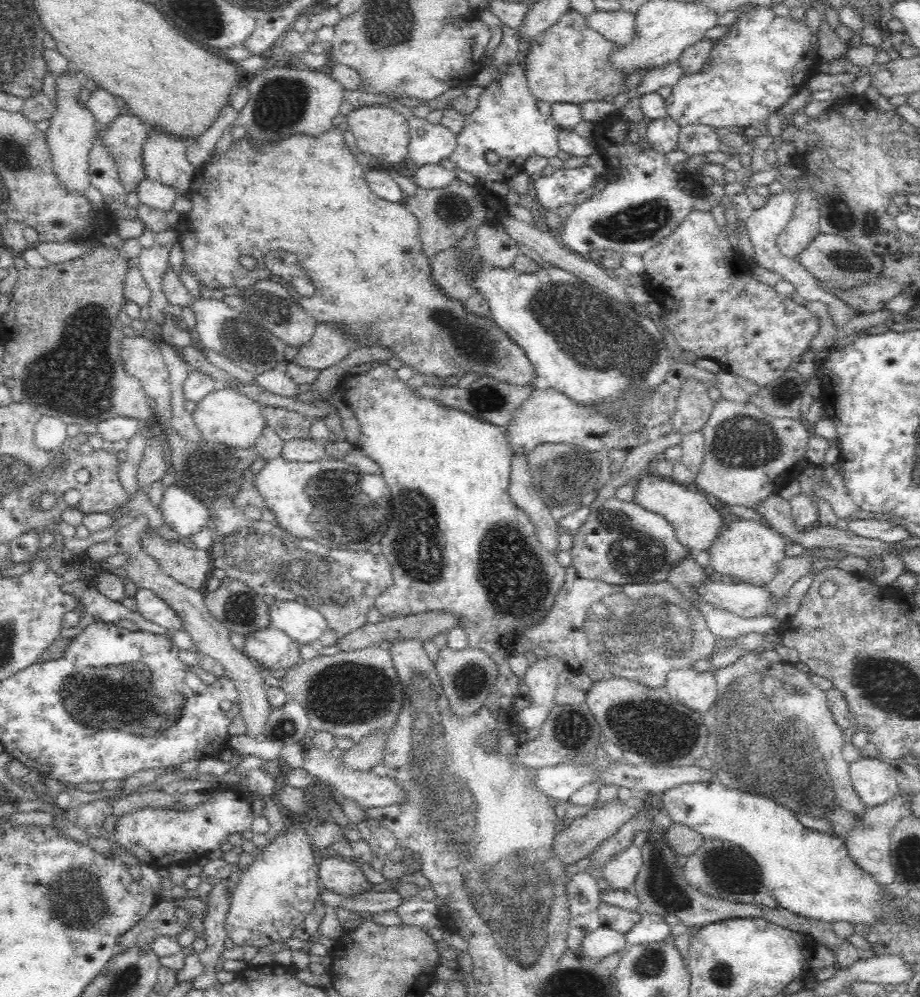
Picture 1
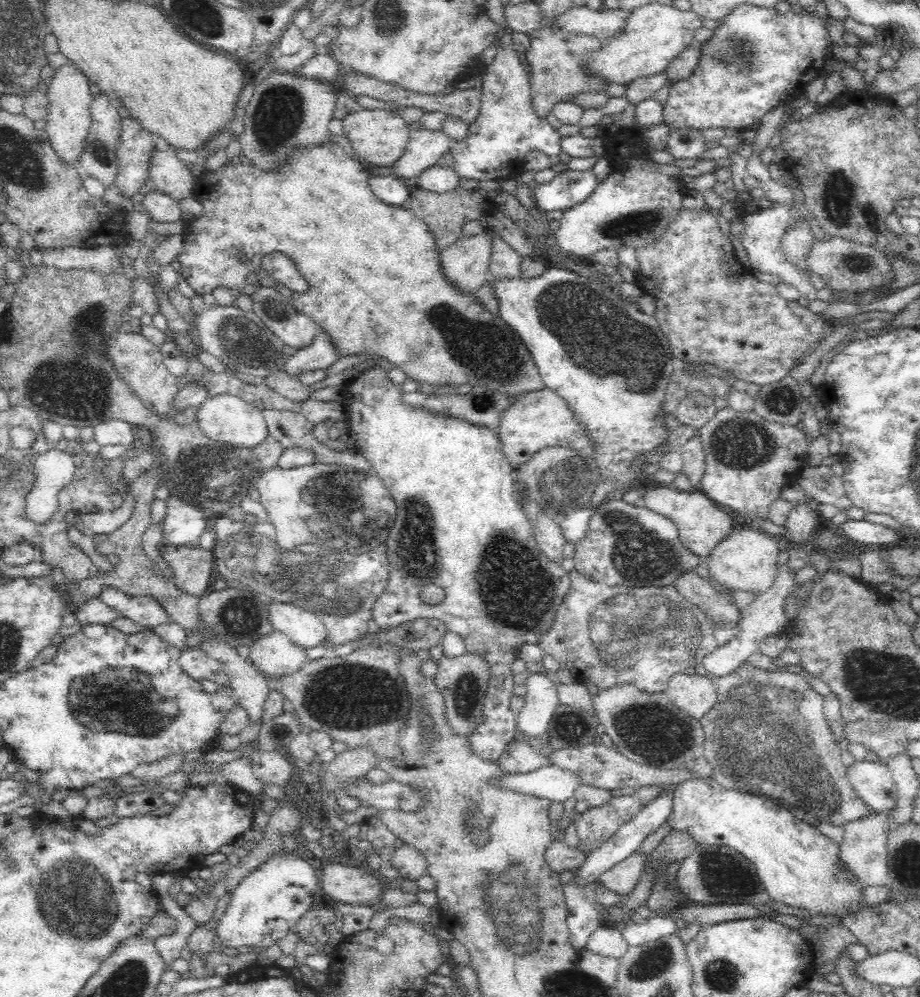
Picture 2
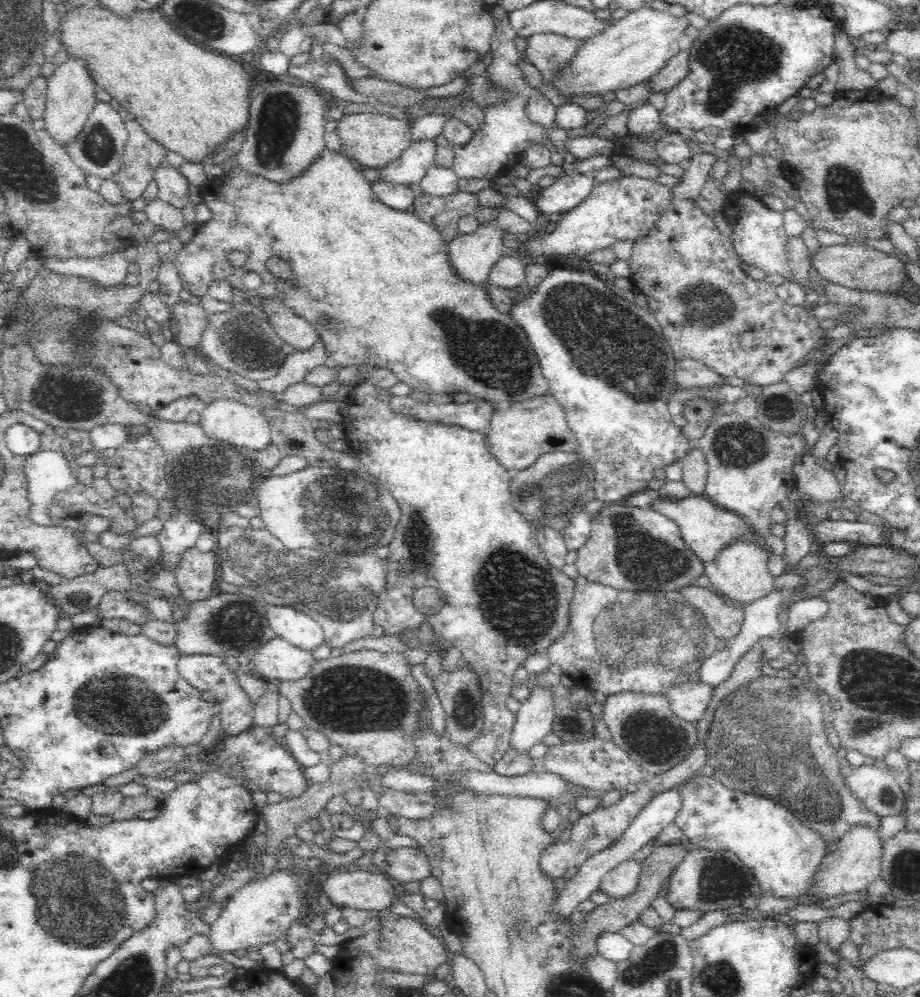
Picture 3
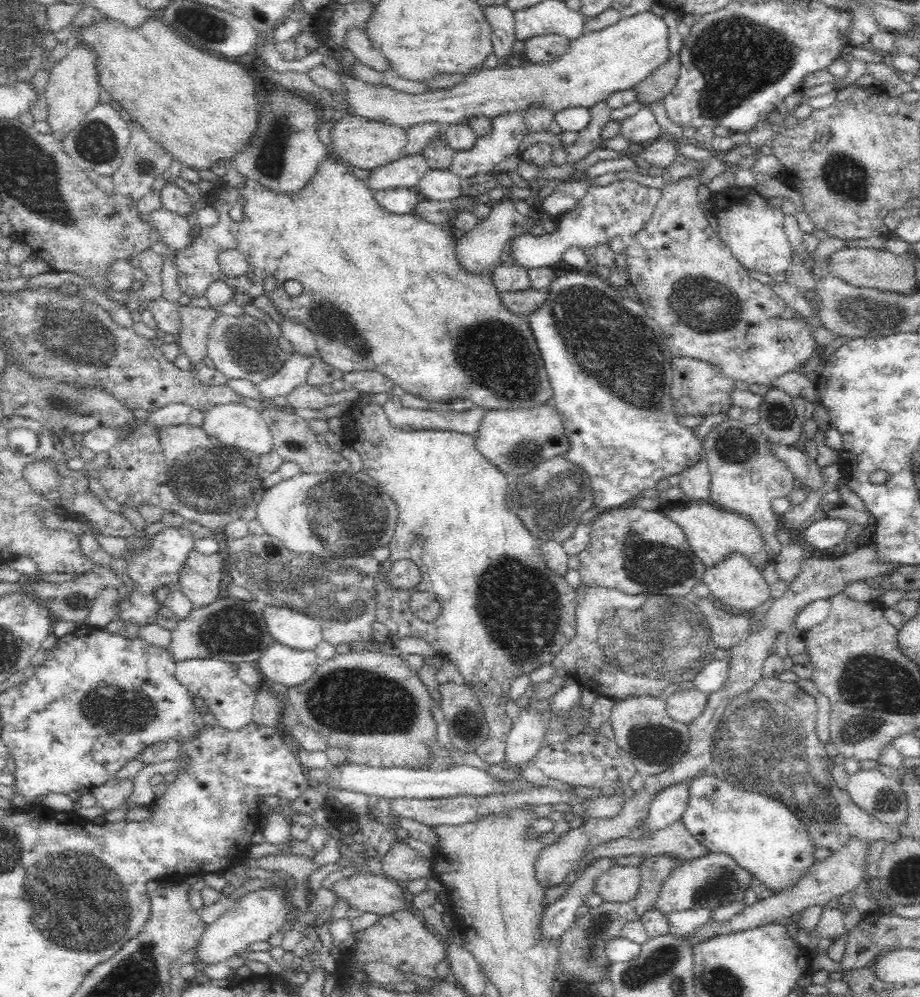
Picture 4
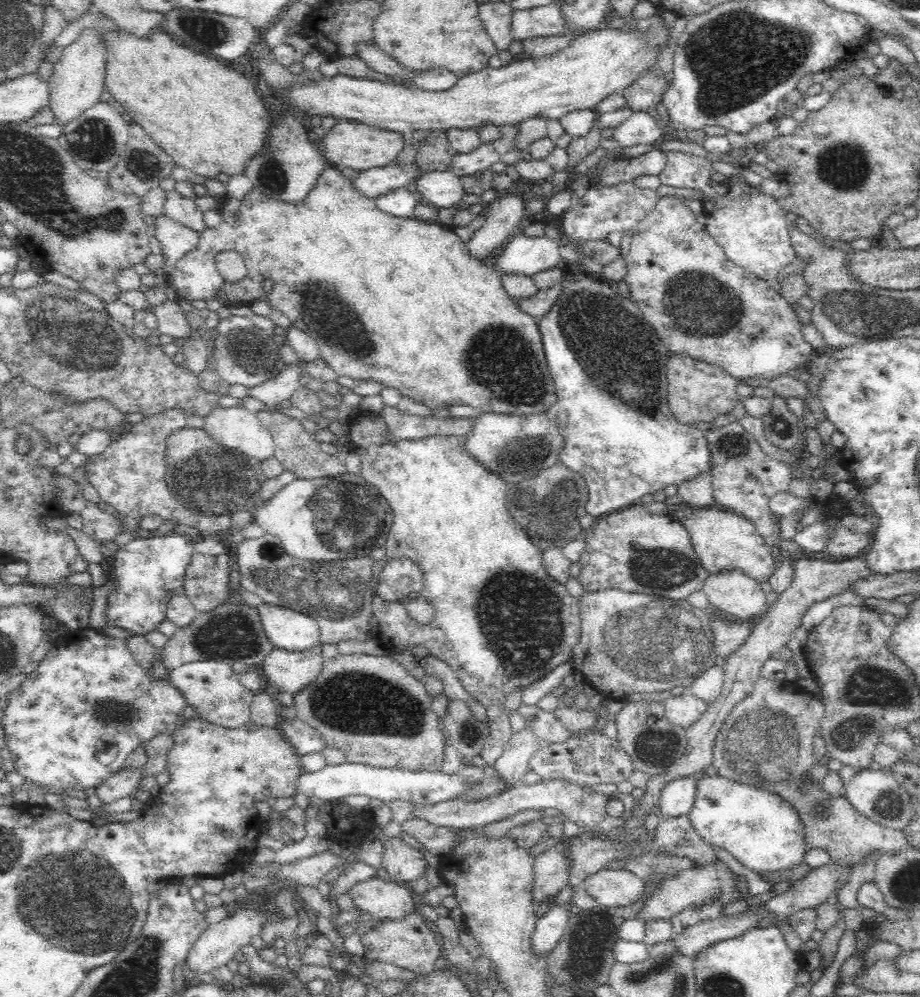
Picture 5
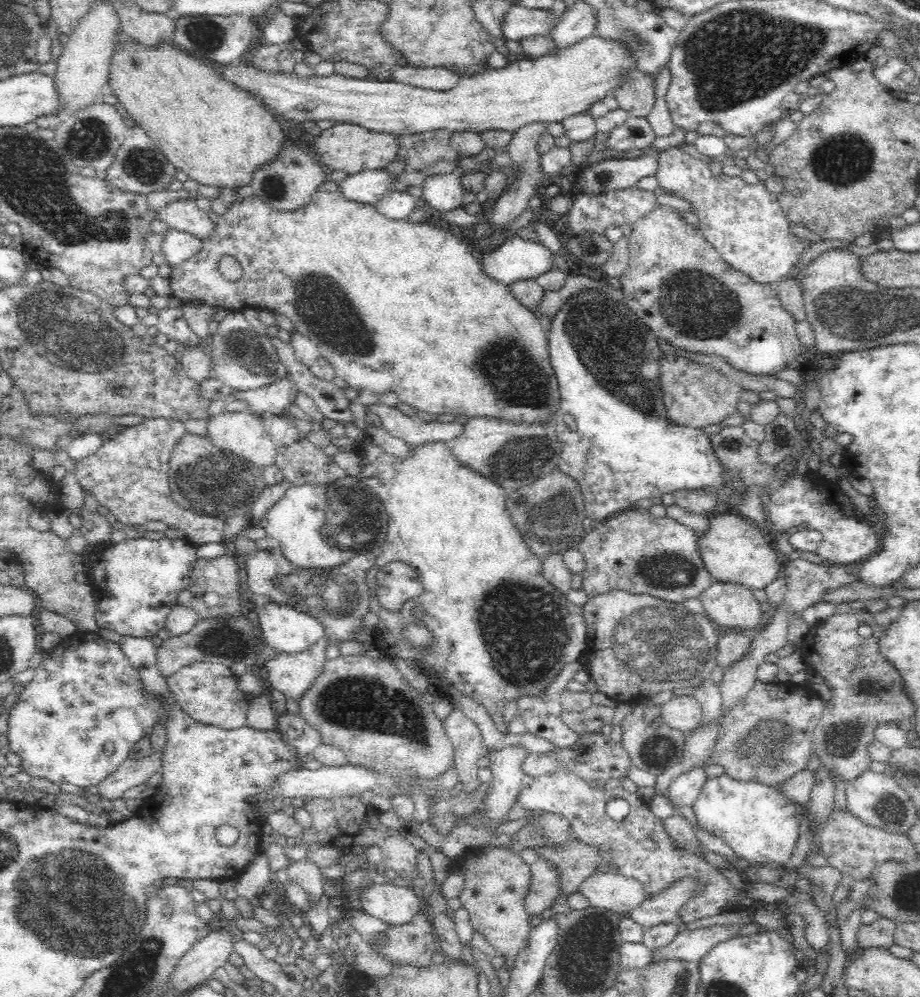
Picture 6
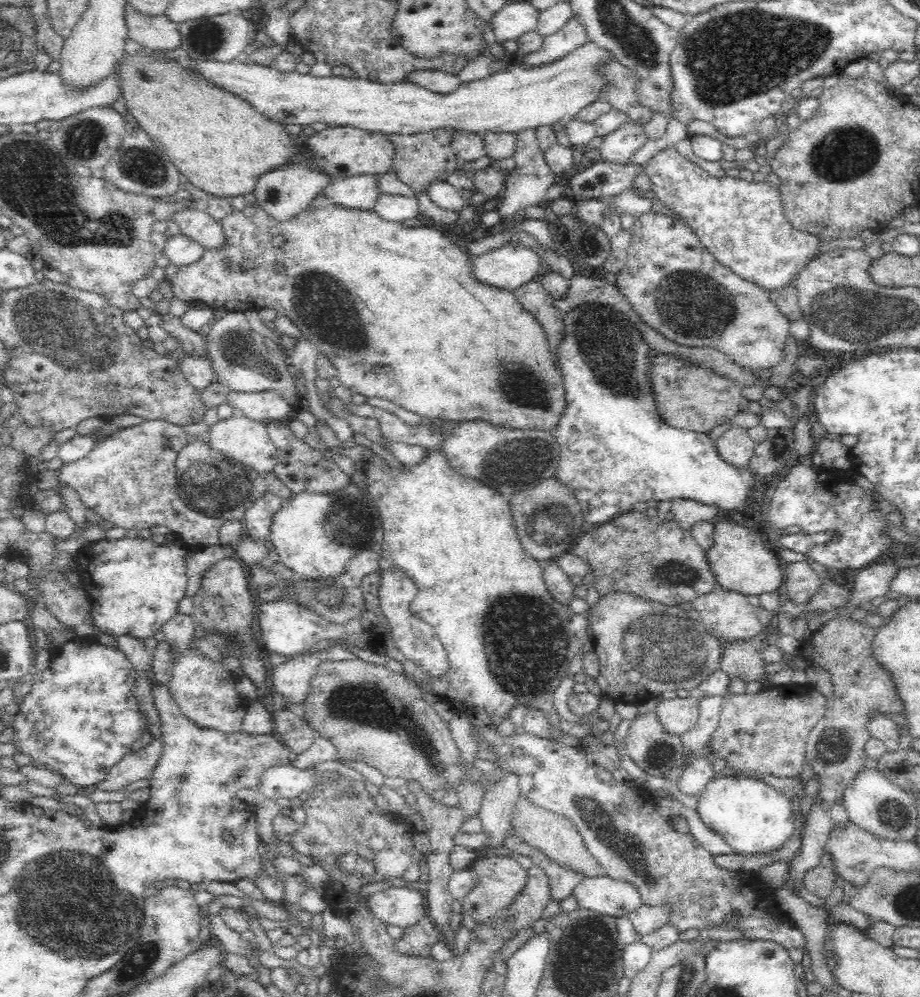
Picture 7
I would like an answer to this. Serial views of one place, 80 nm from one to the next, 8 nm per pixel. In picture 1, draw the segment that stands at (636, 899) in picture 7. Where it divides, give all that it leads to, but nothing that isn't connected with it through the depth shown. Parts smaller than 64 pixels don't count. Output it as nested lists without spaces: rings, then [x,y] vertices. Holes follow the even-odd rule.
[[[632,843],[603,864],[603,877],[610,882],[610,887],[614,887],[616,890],[630,891],[641,864],[640,847]]]

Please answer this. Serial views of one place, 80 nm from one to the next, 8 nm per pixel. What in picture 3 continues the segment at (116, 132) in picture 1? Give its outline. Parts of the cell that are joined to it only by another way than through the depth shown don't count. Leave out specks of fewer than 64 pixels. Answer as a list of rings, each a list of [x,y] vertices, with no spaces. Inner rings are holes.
[[[125,122],[128,140],[124,146],[120,168],[114,175],[119,190],[128,201],[132,201],[146,190],[154,178],[154,170],[166,162],[166,147],[150,138],[139,122]]]

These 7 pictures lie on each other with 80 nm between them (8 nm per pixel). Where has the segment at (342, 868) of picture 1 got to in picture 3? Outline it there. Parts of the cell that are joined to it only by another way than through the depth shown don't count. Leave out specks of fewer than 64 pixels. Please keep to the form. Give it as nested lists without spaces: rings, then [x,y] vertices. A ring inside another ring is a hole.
[[[360,869],[329,871],[322,889],[332,905],[369,911],[387,909],[396,895],[390,878],[384,873]]]

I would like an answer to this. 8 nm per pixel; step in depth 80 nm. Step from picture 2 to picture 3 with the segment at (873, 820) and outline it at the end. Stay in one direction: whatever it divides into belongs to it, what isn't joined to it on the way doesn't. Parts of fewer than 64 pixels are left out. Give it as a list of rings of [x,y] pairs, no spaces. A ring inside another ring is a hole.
[[[853,825],[827,857],[824,857],[818,872],[814,875],[812,893],[822,901],[844,894],[856,894],[868,890],[870,885],[882,879],[883,841],[878,829],[866,825]]]

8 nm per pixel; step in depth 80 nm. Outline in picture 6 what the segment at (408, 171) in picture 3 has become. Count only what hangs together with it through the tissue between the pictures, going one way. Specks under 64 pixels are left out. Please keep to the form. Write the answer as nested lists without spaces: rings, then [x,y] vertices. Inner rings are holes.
[[[365,170],[338,181],[337,189],[346,200],[373,205],[388,191],[390,181],[391,178],[385,170]]]

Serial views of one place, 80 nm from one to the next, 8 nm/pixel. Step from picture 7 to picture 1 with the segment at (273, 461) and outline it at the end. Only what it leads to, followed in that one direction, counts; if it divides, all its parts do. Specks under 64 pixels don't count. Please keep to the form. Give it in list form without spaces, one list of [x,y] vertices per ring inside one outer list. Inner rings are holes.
[[[216,386],[215,390],[208,392],[202,400],[196,403],[192,412],[196,427],[202,438],[226,446],[248,448],[254,446],[256,439],[266,426],[265,418],[261,415],[258,402],[239,394],[231,388]]]

